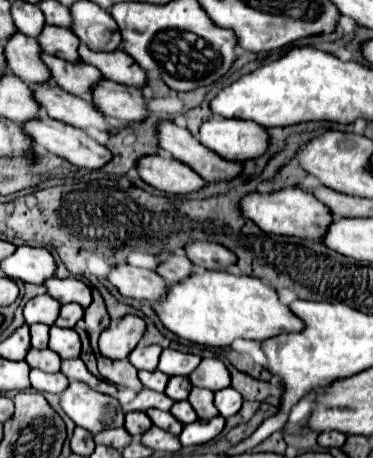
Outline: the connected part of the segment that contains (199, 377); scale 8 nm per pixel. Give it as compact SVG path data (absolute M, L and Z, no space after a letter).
M204 358L198 368L190 374L192 386L208 388L212 392L218 392L226 386L230 386L230 372L226 370L224 362L218 358Z

